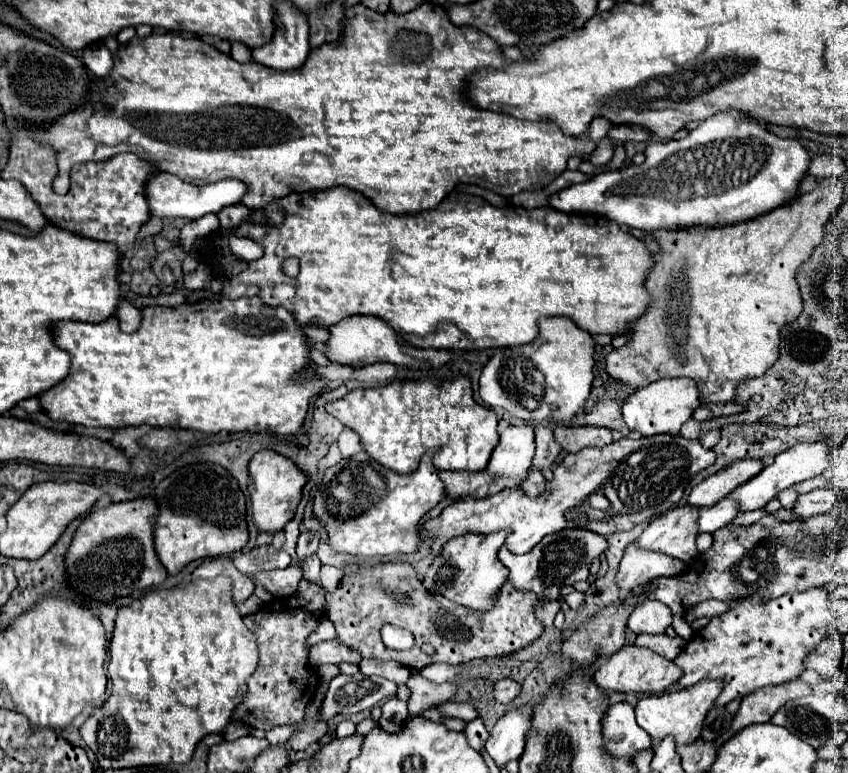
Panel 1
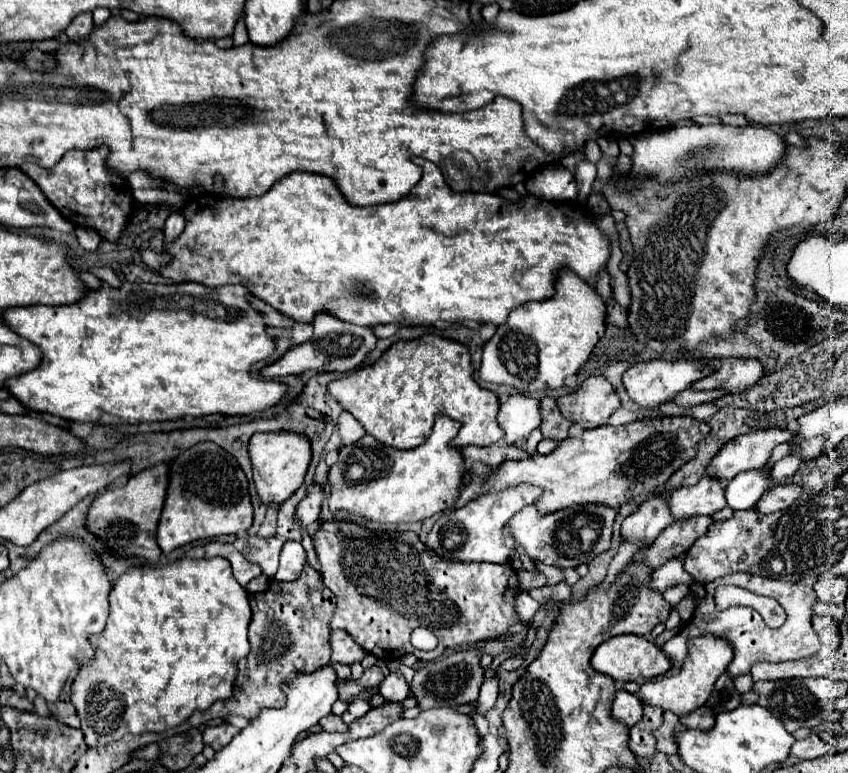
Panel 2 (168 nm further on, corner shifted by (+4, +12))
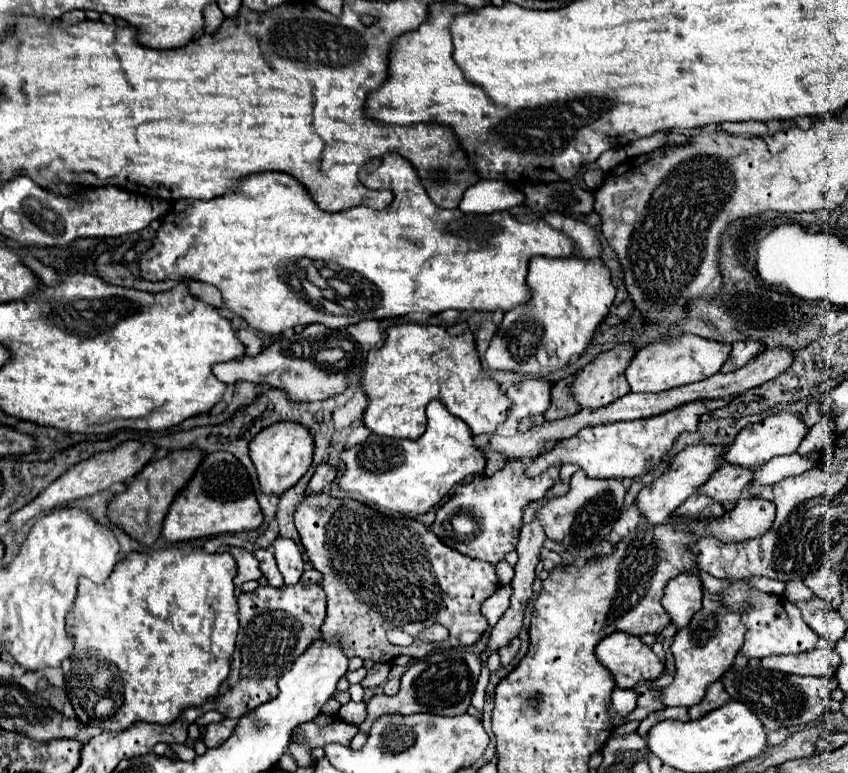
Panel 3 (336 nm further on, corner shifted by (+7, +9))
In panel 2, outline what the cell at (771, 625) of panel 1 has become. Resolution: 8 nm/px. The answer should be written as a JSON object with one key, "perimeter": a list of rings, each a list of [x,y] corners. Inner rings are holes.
{"perimeter":[[[731,573],[725,577],[719,577],[711,583],[705,585],[705,599],[697,605],[695,615],[691,621],[685,623],[685,627],[663,645],[663,651],[683,663],[683,659],[687,657],[687,641],[691,637],[703,635],[703,633],[713,633],[713,635],[725,635],[725,639],[729,639],[729,643],[733,645],[735,657],[729,665],[729,673],[731,677],[749,673],[749,669],[759,663],[759,661],[771,661],[771,663],[779,663],[779,661],[793,661],[793,659],[807,659],[811,655],[815,655],[819,651],[819,637],[811,627],[811,615],[813,615],[813,601],[815,601],[815,591],[811,587],[805,587],[803,583],[789,583],[789,581],[781,581],[781,579],[771,579],[771,577],[761,577],[761,575],[751,575],[751,573]],[[719,585],[737,585],[743,589],[751,589],[751,593],[755,595],[765,595],[775,599],[787,613],[785,623],[779,629],[769,629],[761,615],[751,609],[751,607],[729,607],[725,611],[719,611],[715,607],[713,595],[715,589]]]}

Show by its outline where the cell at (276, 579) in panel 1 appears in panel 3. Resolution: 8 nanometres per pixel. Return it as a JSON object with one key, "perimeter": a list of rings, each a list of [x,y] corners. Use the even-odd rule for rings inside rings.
{"perimeter":[[[276,538],[272,542],[272,550],[278,562],[278,570],[284,576],[284,584],[296,584],[304,572],[304,560],[298,546],[288,538]]]}

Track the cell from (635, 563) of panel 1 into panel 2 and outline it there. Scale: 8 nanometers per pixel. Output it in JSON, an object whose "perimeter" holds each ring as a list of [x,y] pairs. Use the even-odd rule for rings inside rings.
{"perimeter":[[[655,495],[647,499],[623,521],[621,535],[633,545],[655,541],[655,537],[673,521],[673,515],[667,507],[667,495]]]}

